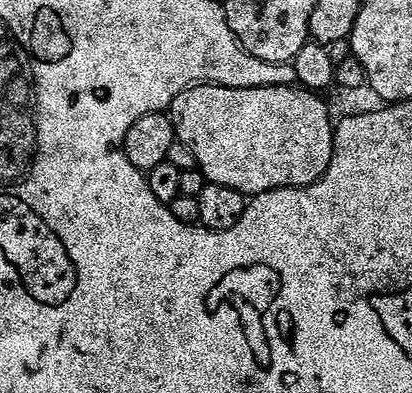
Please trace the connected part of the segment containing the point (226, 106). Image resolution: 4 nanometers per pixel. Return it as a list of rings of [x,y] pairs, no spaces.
[[[217,84],[189,86],[172,100],[168,117],[174,137],[196,156],[196,167],[207,182],[236,188],[236,192],[253,196],[269,190],[310,186],[319,182],[332,164],[335,119],[330,119],[325,97],[297,84],[265,86],[264,88],[228,88]]]

